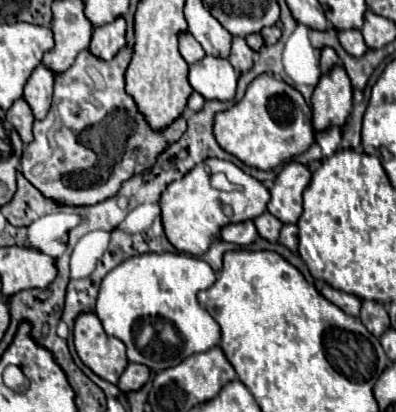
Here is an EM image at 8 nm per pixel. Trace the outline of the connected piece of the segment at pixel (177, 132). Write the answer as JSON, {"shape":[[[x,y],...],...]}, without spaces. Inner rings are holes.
{"shape":[[[128,44],[110,62],[102,62],[84,50],[78,54],[70,70],[54,78],[52,108],[44,120],[34,121],[32,144],[26,146],[20,162],[20,172],[44,196],[70,206],[102,202],[114,196],[126,178],[154,166],[158,154],[168,146],[168,142],[174,142],[184,134],[186,120],[182,116],[164,132],[156,132],[146,124],[142,114],[138,114],[136,102],[124,90],[124,72],[130,64],[130,54],[132,50]],[[64,140],[70,142],[66,144]],[[94,162],[100,164],[100,176],[92,176],[92,182],[74,186],[70,180],[72,176],[68,174],[92,168],[96,166]]]}

